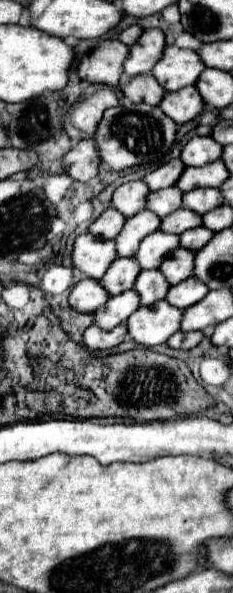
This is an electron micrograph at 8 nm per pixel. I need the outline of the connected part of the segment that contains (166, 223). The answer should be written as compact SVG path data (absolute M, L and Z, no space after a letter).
M179 208L171 214L167 214L165 218L161 218L161 232L169 232L169 234L179 234L185 232L189 228L197 228L201 226L201 216L195 216L195 212L187 210L187 208Z

